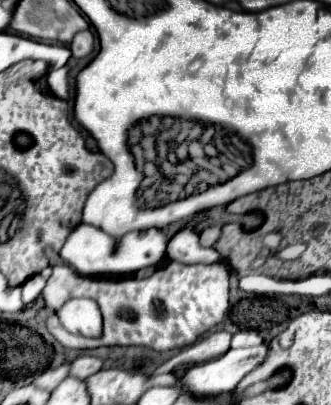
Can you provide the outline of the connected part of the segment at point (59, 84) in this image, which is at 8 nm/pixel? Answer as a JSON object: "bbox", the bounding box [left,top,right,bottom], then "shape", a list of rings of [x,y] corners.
{"bbox":[48,67,70,99],"shape":[[[68,67],[50,71],[48,73],[48,85],[50,85],[50,89],[54,91],[56,97],[68,99],[68,91],[70,91],[70,85],[68,85]]]}

